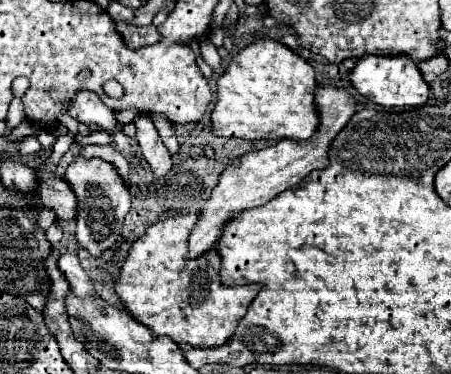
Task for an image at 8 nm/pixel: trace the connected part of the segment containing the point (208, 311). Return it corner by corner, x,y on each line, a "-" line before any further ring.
197,213
189,215
177,215
167,221
151,225
143,237
139,237
131,249
129,255
123,261
123,267
119,271
119,277
115,281
115,291
119,299
123,301
123,307
131,313
131,317
145,327
151,329
153,337
167,335
171,337
177,345
191,345
199,349
209,349
209,347
219,347
223,345
233,331
237,329
237,323
241,315
245,315
249,303
255,299
259,293
261,285
243,285
243,287
223,287
219,281
219,265
221,259
217,259
217,251
211,249
207,255
201,259
187,261
187,239
197,221

